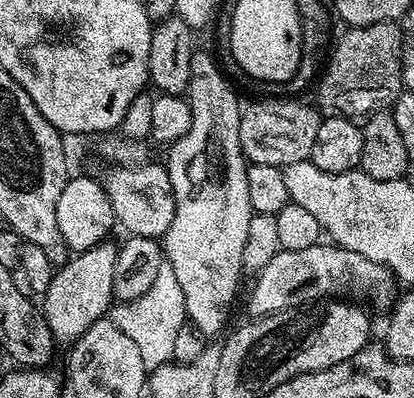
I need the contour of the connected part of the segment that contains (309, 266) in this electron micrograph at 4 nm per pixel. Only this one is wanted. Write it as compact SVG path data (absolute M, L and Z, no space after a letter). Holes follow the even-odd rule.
M316 244L302 250L278 250L259 271L256 271L253 287L245 306L250 317L265 317L280 310L300 308L310 300L321 300L326 296L337 296L340 290L358 290L366 294L377 306L388 307L394 301L395 279L385 266L359 256L359 252L342 250L336 244ZM389 302L389 303L388 303Z

